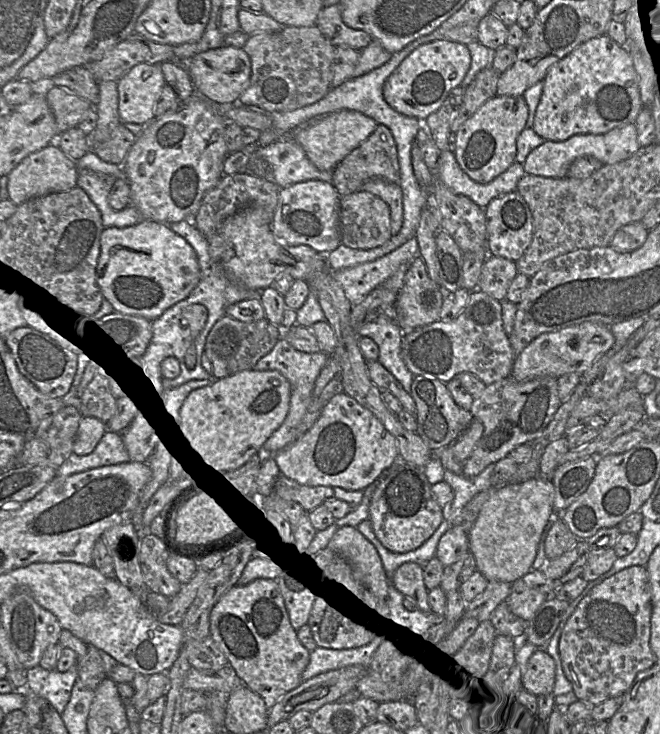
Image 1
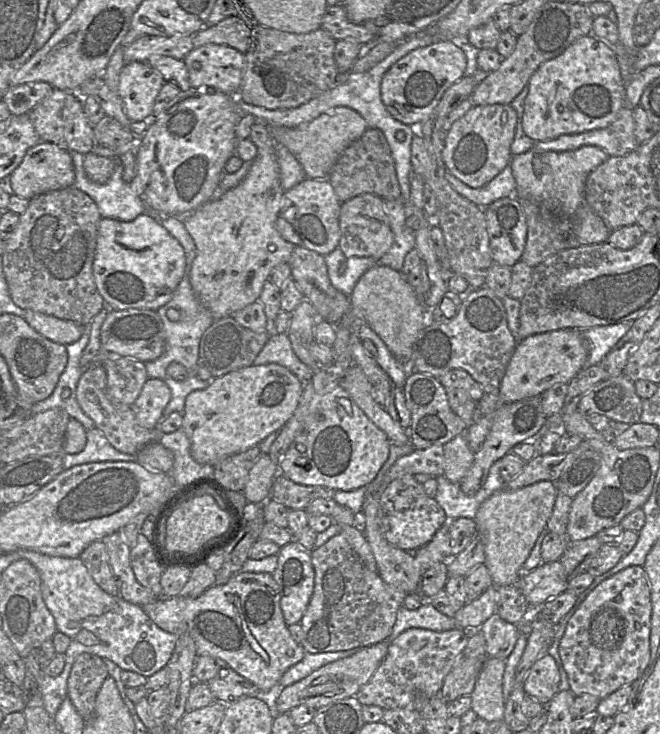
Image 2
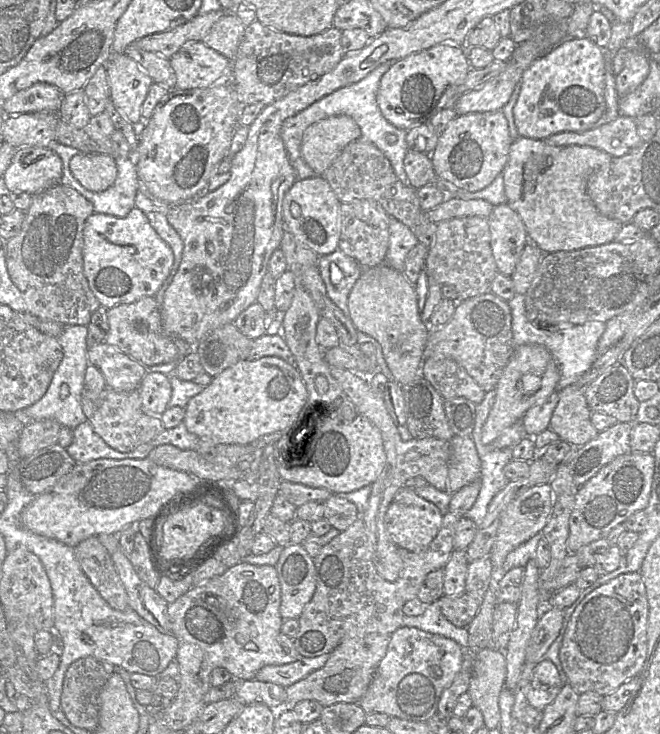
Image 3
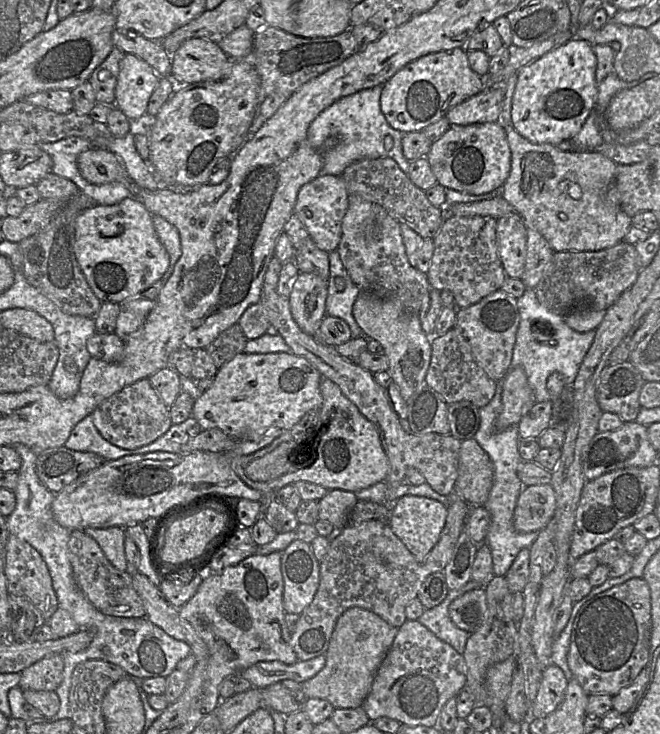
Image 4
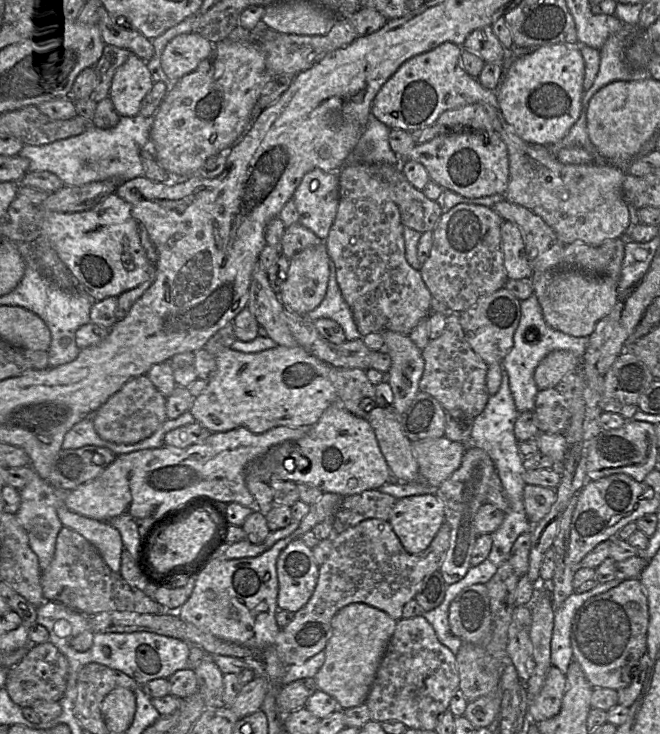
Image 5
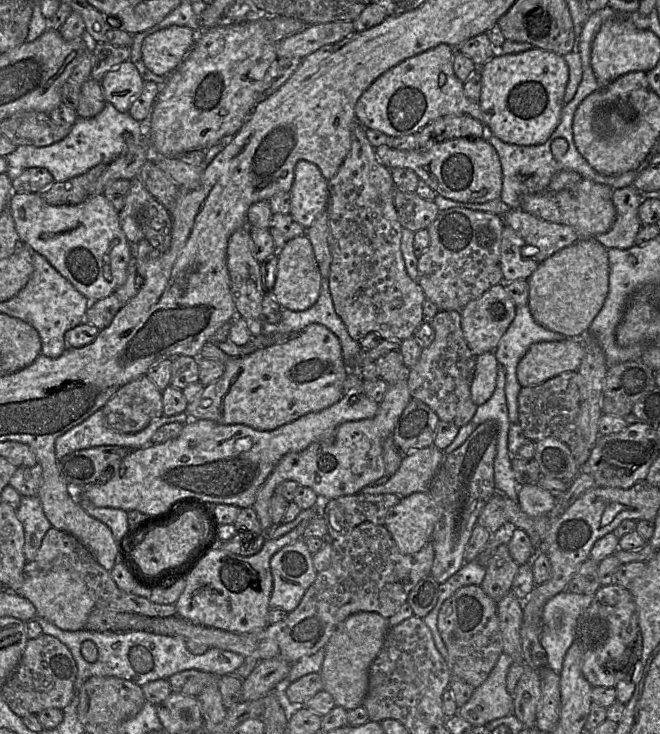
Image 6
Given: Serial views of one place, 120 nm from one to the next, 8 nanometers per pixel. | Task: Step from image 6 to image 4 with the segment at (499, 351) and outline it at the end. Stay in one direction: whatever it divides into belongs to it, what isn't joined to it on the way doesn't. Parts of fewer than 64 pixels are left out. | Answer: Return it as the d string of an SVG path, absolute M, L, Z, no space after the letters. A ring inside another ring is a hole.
M526 288L524 294L517 298L517 306L520 323L512 352L511 368L522 367L524 369L536 402L548 401L550 400L546 387L548 377L558 372L563 376L565 385L572 386L579 367L593 343L596 331L580 333L571 329L565 323L565 315L548 310L537 300L534 289ZM537 321L546 327L546 331L544 327L533 326L533 323Z

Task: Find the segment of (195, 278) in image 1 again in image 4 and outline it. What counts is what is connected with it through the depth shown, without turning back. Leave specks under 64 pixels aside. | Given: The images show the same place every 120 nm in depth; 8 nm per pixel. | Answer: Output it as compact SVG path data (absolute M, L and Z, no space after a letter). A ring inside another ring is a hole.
M135 197L114 205L94 205L75 218L74 255L101 302L120 303L139 295L169 267L169 255L158 239L152 214Z

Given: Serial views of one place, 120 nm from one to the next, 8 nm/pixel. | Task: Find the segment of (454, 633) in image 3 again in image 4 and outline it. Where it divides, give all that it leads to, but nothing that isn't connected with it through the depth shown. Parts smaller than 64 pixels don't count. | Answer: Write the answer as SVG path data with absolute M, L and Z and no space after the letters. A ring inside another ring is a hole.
M470 580L464 586L456 590L449 590L446 598L437 606L424 610L417 619L428 628L436 637L452 646L458 653L462 654L465 649L469 633L458 628L449 616L450 603L465 592L480 588L478 582Z

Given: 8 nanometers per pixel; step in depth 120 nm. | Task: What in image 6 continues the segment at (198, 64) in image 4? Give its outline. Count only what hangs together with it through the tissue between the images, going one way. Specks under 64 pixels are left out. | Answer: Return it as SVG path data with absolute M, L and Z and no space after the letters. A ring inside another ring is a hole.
M178 25L156 31L142 43L142 61L151 72L167 78L193 47L197 35L191 28Z

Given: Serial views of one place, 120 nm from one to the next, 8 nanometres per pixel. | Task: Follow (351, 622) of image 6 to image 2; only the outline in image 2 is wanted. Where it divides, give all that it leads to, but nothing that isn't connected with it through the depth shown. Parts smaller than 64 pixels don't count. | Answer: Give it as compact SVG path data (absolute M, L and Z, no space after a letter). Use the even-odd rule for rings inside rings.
M382 641L359 649L355 654L330 662L312 672L302 680L279 688L272 697L275 714L285 714L299 705L307 705L315 710L337 700L354 697L370 680L387 654L388 643Z

